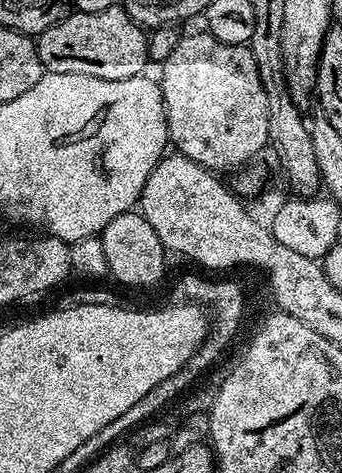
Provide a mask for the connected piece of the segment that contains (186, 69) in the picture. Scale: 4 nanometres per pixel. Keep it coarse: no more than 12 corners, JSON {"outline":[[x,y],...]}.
{"outline":[[185,33],[159,65],[169,140],[207,170],[268,146],[248,45]]}

